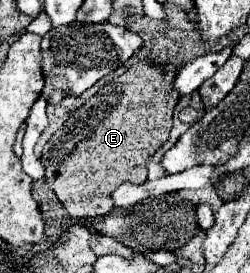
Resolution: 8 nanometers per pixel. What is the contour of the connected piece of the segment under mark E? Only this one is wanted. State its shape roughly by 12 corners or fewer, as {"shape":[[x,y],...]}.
{"shape":[[138,61],[42,149],[70,217],[112,211],[168,139],[174,65]]}

